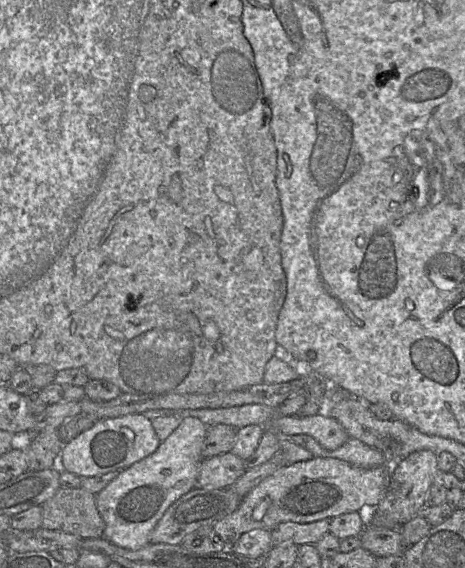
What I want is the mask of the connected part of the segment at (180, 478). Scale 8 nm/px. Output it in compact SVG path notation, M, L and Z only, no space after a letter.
M185 417L154 453L120 471L119 475L96 495L97 510L105 522L103 537L106 540L128 550L138 550L150 543L151 532L167 508L197 486L207 429L208 426L198 418Z

